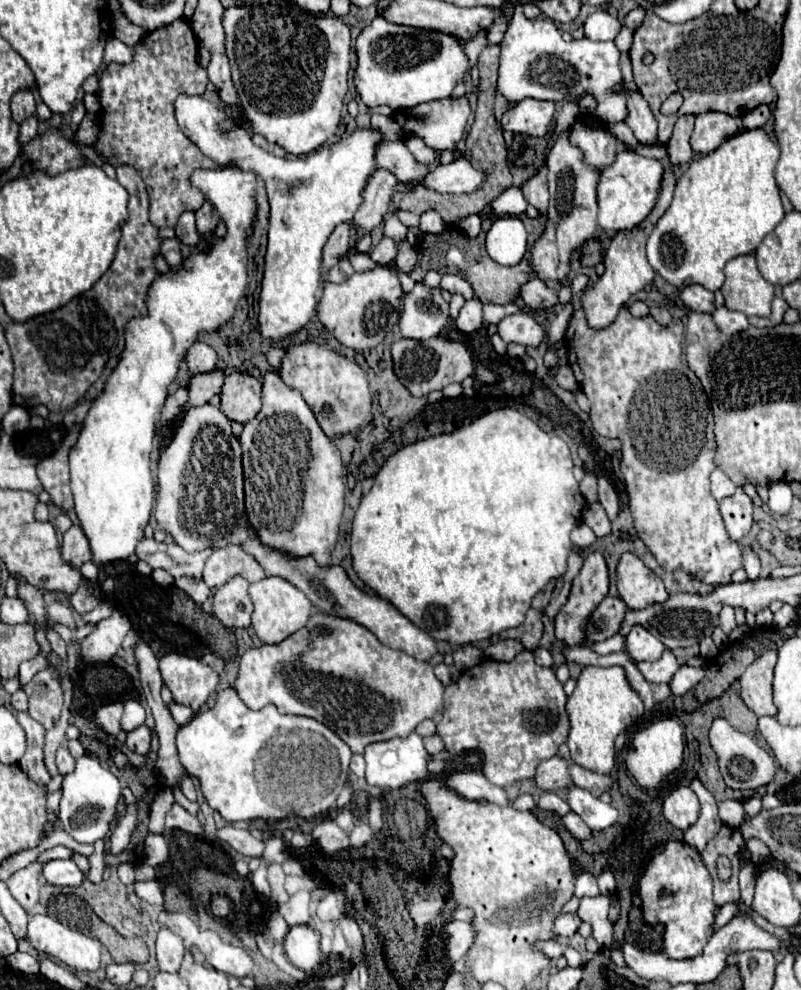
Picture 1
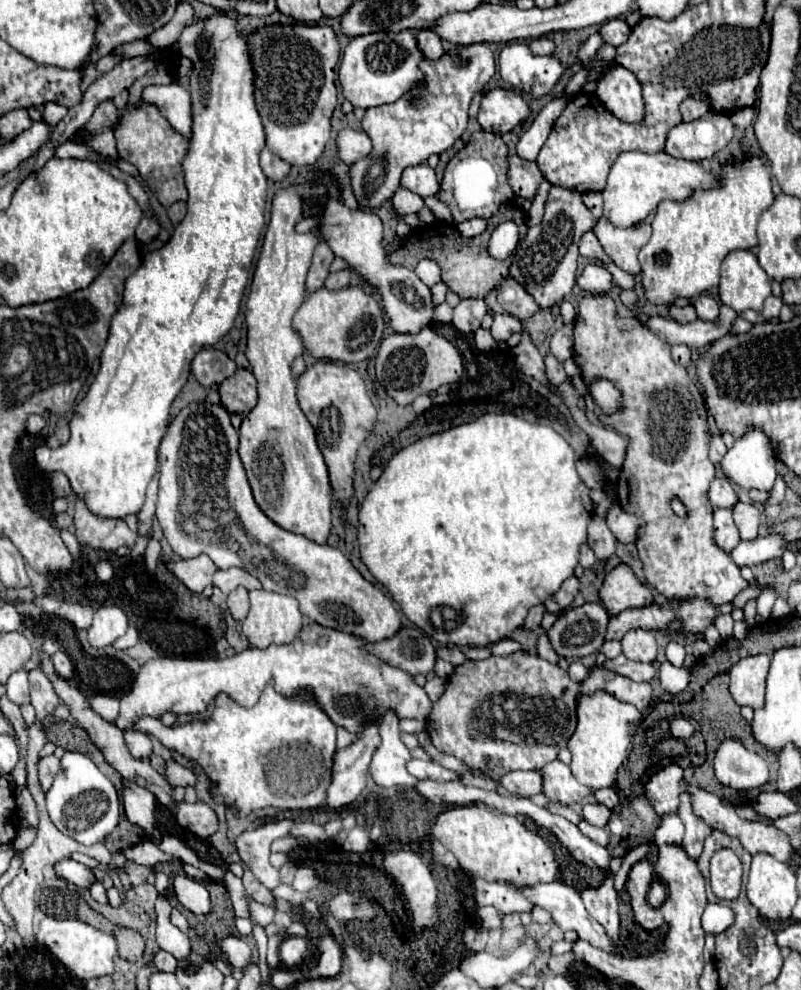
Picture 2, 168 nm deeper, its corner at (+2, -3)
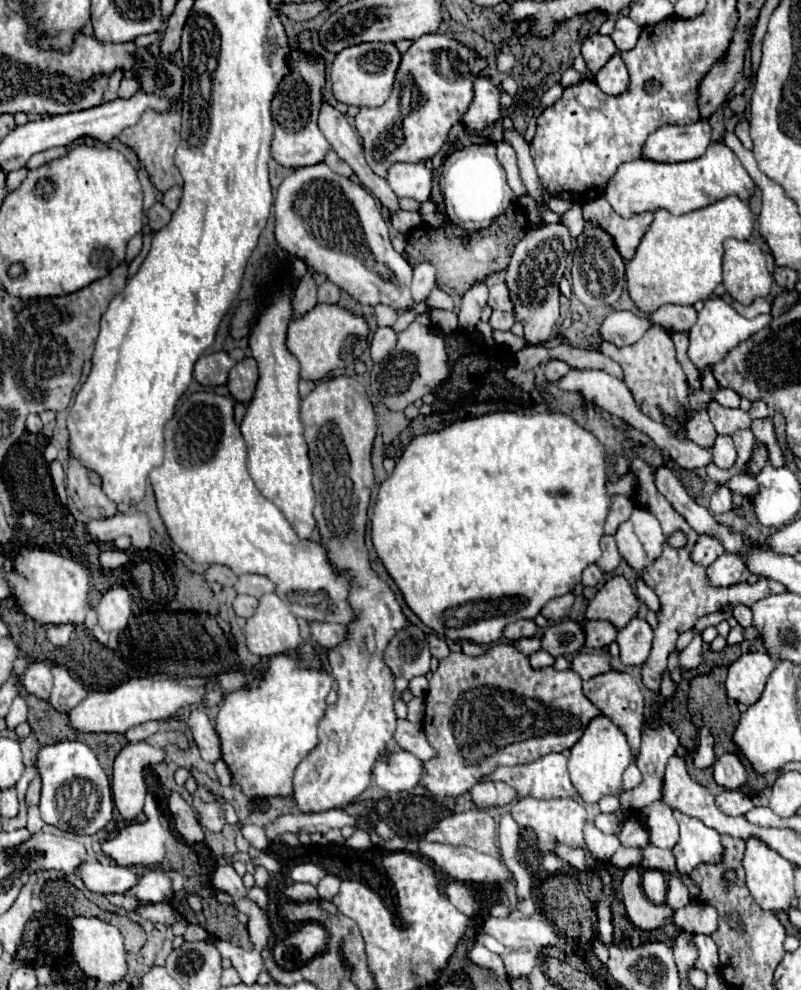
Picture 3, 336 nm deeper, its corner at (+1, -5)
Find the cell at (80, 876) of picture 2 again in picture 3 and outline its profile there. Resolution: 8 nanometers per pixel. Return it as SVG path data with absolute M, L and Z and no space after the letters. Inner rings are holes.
M86 861L78 867L78 875L84 885L94 893L126 893L138 883L138 877L120 865L102 865L98 861Z

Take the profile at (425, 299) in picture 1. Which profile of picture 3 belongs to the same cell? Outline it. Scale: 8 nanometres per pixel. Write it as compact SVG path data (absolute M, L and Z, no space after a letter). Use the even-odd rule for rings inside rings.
M326 163L300 167L292 175L288 175L276 193L274 203L276 213L276 241L290 255L302 259L306 265L312 265L316 273L324 273L332 283L340 285L362 305L388 305L398 311L406 311L414 307L414 299L410 293L412 283L412 267L408 261L394 251L388 237L388 223L380 215L380 209L374 197L352 179L346 179L334 171Z

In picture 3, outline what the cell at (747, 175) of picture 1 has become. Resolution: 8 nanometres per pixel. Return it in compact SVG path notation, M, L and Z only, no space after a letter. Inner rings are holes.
M726 197L720 199L708 207L702 207L698 211L686 213L686 215L672 215L666 209L658 209L654 213L654 221L644 235L644 239L638 245L638 251L634 259L628 263L626 279L628 279L628 291L632 301L638 305L644 313L654 313L666 303L676 305L694 305L696 301L708 299L714 289L722 283L722 255L724 255L724 241L734 237L738 241L746 241L752 237L754 231L754 213L750 203L738 199L738 197Z

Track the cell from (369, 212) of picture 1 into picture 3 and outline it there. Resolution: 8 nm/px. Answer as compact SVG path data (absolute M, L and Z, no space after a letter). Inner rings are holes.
M430 33L414 41L402 55L390 99L380 107L362 107L356 115L356 129L362 137L366 163L386 179L394 163L422 163L432 159L448 141L454 123L460 123L474 99L474 81L488 67L486 57L456 39Z

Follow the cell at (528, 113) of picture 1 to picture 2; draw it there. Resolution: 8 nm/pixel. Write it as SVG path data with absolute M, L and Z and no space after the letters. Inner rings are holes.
M493 89L483 93L477 121L483 131L507 133L515 125L525 123L531 115L529 105L523 101L521 93L507 89Z

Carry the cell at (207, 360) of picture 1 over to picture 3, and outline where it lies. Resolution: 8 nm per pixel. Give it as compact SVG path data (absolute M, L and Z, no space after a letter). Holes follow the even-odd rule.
M224 351L202 355L194 365L194 379L204 387L218 387L226 383L230 369L236 365L232 357Z

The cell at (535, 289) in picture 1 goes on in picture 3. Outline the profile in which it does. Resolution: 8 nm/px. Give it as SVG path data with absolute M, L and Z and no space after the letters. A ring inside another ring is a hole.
M498 283L490 289L490 299L488 299L488 305L492 309L502 309L502 311L508 311L508 313L514 313L514 303L510 299L510 293L508 293L508 287L506 283Z

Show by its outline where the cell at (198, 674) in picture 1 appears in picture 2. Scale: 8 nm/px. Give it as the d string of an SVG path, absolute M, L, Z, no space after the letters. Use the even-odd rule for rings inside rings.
M309 623L299 631L293 643L289 645L269 645L265 651L257 647L249 647L233 657L225 659L169 659L169 657L157 657L147 661L141 671L137 673L133 681L133 689L119 697L119 715L115 719L115 725L119 729L131 729L135 725L135 719L139 717L161 717L167 711L179 713L203 713L215 697L223 691L229 697L233 697L243 707L253 707L263 691L263 687L269 683L269 679L275 679L275 689L283 695L295 695L297 689L309 689L315 697L315 701L325 709L325 713L333 719L335 725L347 727L349 733L357 735L363 721L371 717L381 717L387 709L393 709L399 717L425 721L431 713L431 699L425 693L423 687L413 683L413 677L397 667L387 665L385 661L377 659L375 655L361 649L361 641L349 633L327 629L317 623Z

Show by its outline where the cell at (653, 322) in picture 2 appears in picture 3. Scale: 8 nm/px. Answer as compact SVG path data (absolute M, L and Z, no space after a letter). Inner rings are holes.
M614 311L604 319L600 335L604 341L614 343L616 347L624 347L636 343L654 325L656 323L646 315L636 315L632 311Z

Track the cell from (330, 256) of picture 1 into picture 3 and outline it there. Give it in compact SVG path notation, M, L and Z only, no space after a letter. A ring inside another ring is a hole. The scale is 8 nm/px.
M308 267L306 275L300 279L300 283L296 287L296 297L294 297L294 315L296 317L304 315L308 309L312 309L318 303L316 293L318 293L318 285L314 281L314 269Z

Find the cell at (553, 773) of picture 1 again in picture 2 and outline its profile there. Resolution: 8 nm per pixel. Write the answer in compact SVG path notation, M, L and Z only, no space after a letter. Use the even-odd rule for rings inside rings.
M509 771L499 781L499 787L505 791L519 795L519 797L531 797L541 791L541 773L539 771Z

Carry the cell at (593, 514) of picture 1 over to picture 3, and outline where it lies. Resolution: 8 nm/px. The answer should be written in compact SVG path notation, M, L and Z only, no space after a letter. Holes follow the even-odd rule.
M604 535L600 539L600 547L602 547L602 557L596 561L596 565L604 571L604 573L610 573L618 567L620 563L620 553L618 553L618 547L616 547L616 541L612 535Z

